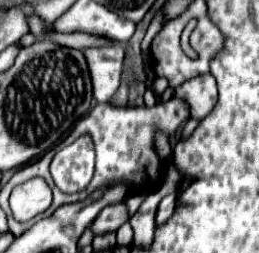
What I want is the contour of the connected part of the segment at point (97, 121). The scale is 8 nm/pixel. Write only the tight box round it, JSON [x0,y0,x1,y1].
[48,99,190,215]

